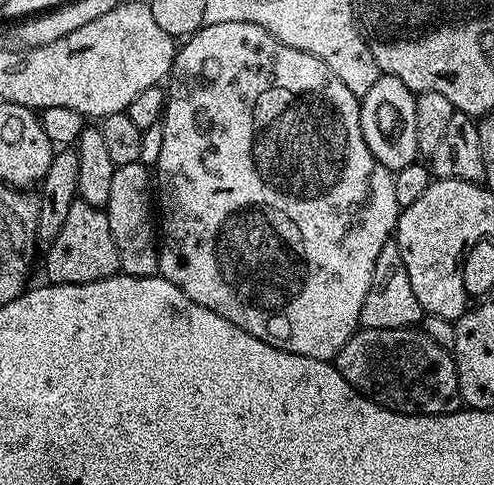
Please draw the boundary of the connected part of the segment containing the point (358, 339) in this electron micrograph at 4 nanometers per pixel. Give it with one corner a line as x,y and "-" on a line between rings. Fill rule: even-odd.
415,327
406,329
365,329
360,328
349,339
349,343
345,343
345,347
341,347
341,351
333,358
333,364
339,370
340,375
350,383
359,393
364,393
371,401
376,401
378,405
384,405
386,409
397,409
400,413
426,413
432,417
438,413
455,413
458,409
464,408
463,397
459,393
459,376
455,370
455,358
448,350
443,349
437,343
433,343
433,339
429,339
427,334

